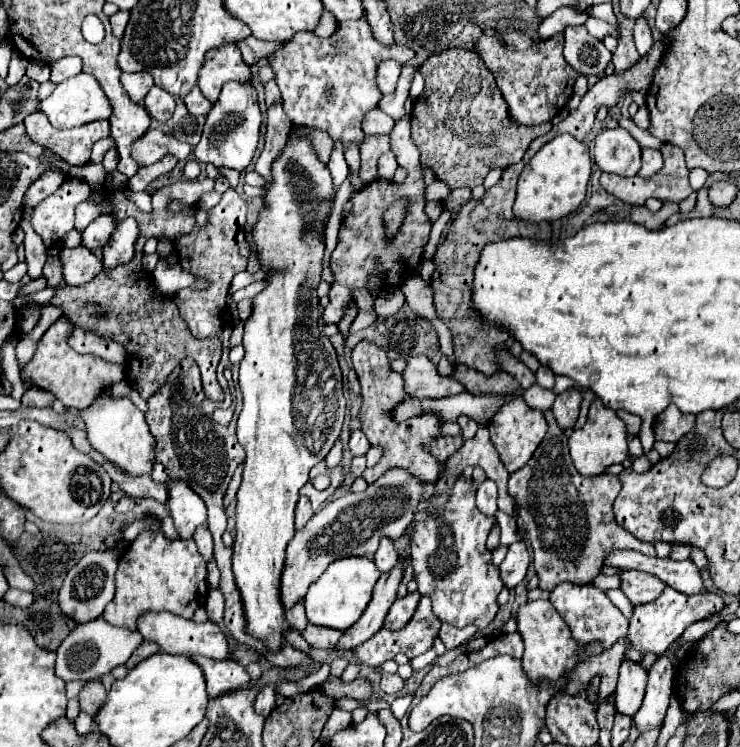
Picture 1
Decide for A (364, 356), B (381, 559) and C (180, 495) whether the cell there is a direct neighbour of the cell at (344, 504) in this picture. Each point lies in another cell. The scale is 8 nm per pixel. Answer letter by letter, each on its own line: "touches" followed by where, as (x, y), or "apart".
A: touches (402, 470)
B: touches (376, 549)
C: apart

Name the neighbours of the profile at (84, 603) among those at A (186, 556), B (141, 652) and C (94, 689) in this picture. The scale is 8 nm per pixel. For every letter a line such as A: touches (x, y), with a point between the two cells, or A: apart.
A: touches (114, 583)
B: apart
C: apart

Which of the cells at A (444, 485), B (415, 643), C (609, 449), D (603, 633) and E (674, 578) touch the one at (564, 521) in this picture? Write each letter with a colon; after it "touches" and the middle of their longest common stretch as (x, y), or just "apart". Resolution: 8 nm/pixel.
A: touches (510, 495)
B: apart
C: touches (575, 466)
D: touches (571, 583)
E: touches (629, 549)

